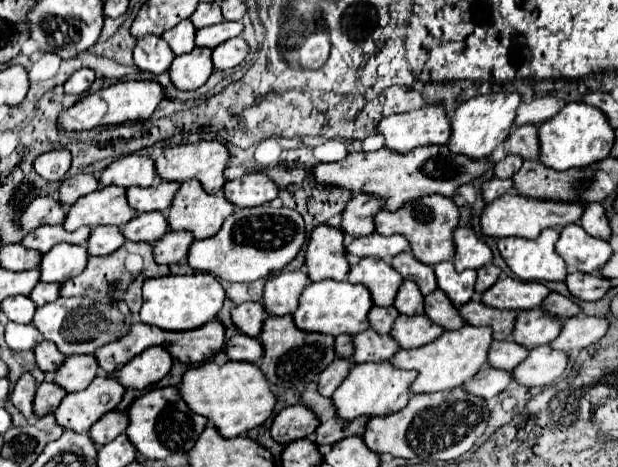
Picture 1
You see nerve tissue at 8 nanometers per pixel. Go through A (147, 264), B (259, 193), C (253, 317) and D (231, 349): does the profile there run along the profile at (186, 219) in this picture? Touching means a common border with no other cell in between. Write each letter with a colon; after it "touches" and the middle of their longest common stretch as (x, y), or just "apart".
A: apart
B: touches (229, 200)
C: apart
D: apart

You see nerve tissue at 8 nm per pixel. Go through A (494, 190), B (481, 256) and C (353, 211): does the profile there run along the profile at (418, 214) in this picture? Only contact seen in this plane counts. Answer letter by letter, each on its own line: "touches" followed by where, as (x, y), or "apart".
A: apart
B: touches (454, 243)
C: touches (374, 217)

